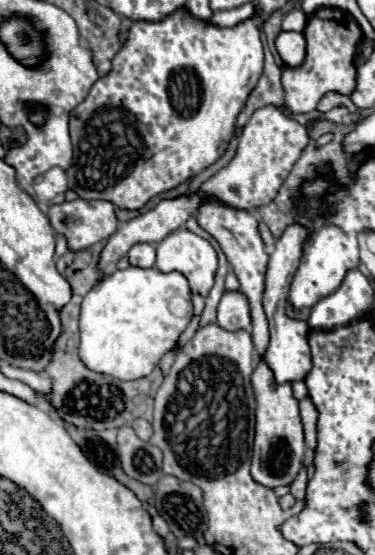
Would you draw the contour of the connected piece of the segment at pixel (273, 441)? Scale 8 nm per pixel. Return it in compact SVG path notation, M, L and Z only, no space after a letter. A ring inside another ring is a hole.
M258 362L252 374L252 384L254 384L258 408L256 408L256 440L254 440L250 474L258 484L274 490L278 486L292 484L302 468L302 456L306 444L304 444L304 432L298 414L298 402L292 398L290 384L276 384L272 372L264 362Z

